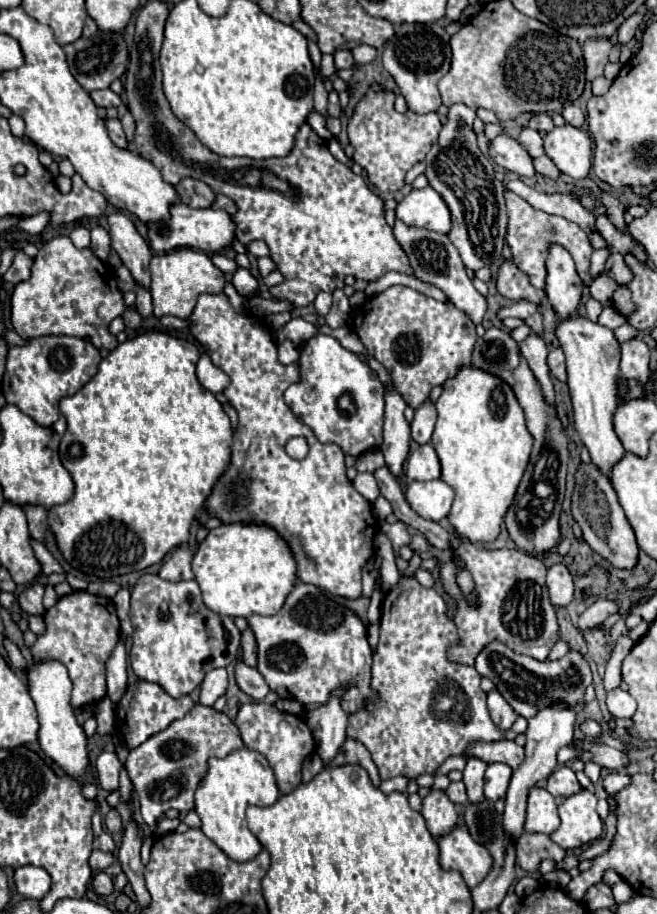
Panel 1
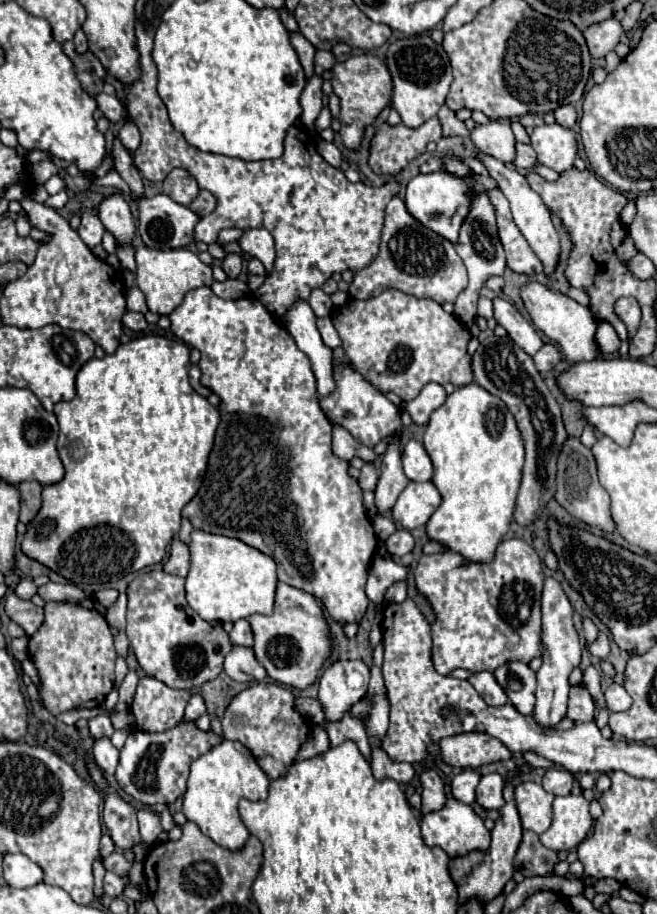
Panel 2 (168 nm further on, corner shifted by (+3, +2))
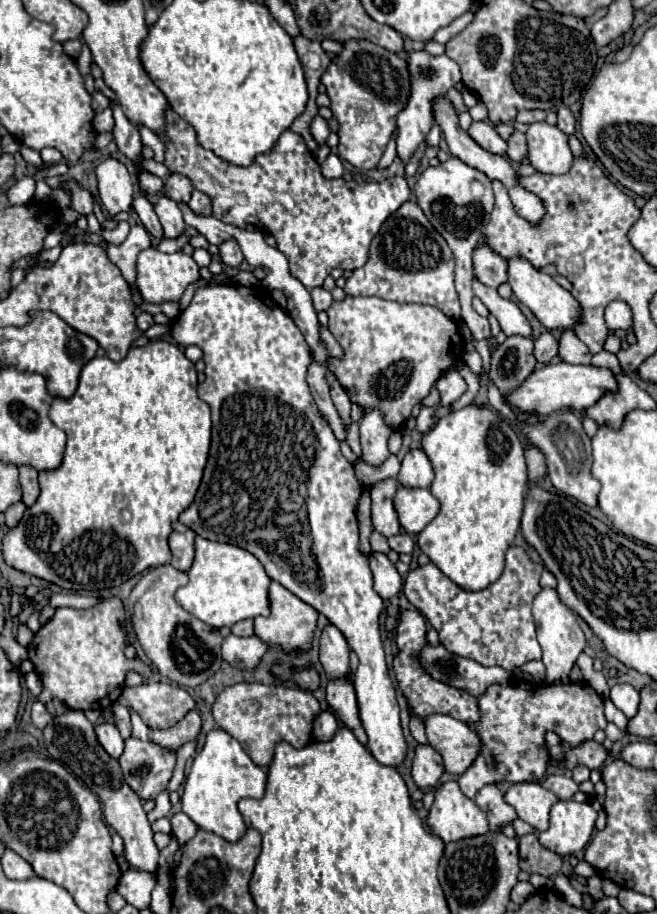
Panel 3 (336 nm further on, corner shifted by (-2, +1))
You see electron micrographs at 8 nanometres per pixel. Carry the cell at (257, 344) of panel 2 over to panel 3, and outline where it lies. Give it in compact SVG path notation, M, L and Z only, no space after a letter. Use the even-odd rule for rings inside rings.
M216 284L216 286L204 286L198 288L190 306L174 320L172 326L172 336L178 344L196 344L202 348L204 352L204 362L206 362L206 380L202 384L198 384L198 396L210 406L212 410L212 446L210 446L210 456L204 468L204 478L202 484L196 492L194 502L180 514L180 522L184 526L188 526L190 530L194 530L198 536L206 538L206 540L216 540L216 542L226 542L226 544L236 544L244 550L248 550L250 554L254 554L260 562L268 564L268 576L276 582L280 582L284 588L288 588L292 594L296 594L300 600L304 600L306 604L310 604L314 610L318 610L320 614L324 614L348 640L350 648L356 652L360 664L356 674L352 676L354 688L356 688L356 700L358 700L358 716L362 722L362 728L368 736L368 750L370 754L382 764L382 766L392 766L396 768L398 764L404 762L406 752L408 752L408 744L404 740L404 732L402 732L402 724L400 724L400 708L396 702L396 692L392 686L392 680L388 676L388 668L386 668L386 660L384 660L384 648L382 648L382 638L380 638L380 612L384 610L384 600L374 592L372 588L372 572L368 566L368 556L358 552L358 520L356 520L356 504L358 498L362 494L362 486L354 474L354 466L342 456L340 452L340 444L336 440L336 436L332 434L332 428L328 426L328 422L324 422L322 414L316 410L316 404L312 402L312 394L308 394L308 384L304 374L308 372L308 344L302 336L302 332L298 330L298 326L294 324L292 316L282 310L268 292L264 292L262 286L240 286L240 284Z

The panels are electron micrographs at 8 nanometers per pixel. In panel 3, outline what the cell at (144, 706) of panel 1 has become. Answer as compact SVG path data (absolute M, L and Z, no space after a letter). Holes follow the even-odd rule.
M144 682L138 688L126 686L118 702L132 708L152 730L174 726L194 708L194 700L184 688L164 682Z

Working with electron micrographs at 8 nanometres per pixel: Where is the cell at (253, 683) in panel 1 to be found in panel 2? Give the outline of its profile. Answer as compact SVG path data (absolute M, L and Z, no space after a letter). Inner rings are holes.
M233 647L233 651L225 657L225 673L237 683L253 683L267 677L265 669L253 655L253 649L239 647Z

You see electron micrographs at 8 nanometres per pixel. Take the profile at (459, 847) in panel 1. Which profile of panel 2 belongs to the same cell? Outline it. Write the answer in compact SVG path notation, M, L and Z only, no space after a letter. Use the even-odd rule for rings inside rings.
M447 791L445 807L441 811L435 811L435 813L429 813L429 815L423 817L423 821L421 821L421 835L423 835L423 841L429 847L441 847L451 859L463 857L463 855L467 855L471 851L487 853L489 841L491 841L491 835L485 829L483 819L479 815L475 815L475 811L469 805L455 801L449 791Z

